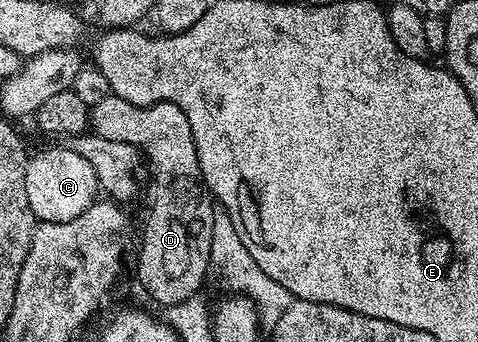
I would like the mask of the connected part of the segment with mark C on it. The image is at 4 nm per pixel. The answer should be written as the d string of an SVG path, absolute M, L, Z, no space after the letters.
M66 146L47 148L28 159L25 192L30 209L40 223L72 221L95 203L99 189L93 166Z

